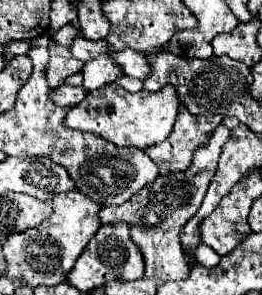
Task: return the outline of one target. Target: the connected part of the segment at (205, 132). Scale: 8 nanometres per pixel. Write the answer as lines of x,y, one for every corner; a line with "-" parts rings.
181,107
171,135
165,141
145,149
145,153
159,167
159,175
163,177
177,171
187,171
193,161
193,153
209,141
213,129
213,123
203,117
195,117

